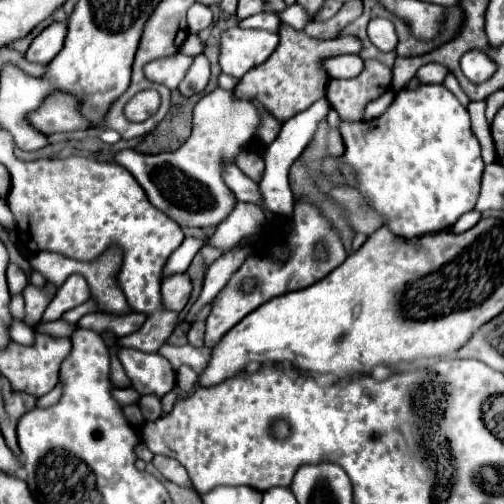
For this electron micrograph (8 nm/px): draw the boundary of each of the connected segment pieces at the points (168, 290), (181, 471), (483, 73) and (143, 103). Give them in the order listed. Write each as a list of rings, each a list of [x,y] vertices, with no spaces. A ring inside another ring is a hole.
[[[187,274],[165,278],[161,284],[161,302],[165,310],[181,312],[189,300],[189,294],[191,294],[191,280]]]
[[[153,456],[153,466],[173,484],[181,486],[181,488],[193,488],[189,476],[187,476],[187,470],[173,458],[169,456]]]
[[[471,50],[461,58],[461,70],[471,82],[485,82],[493,72],[495,64],[479,50]]]
[[[143,90],[135,98],[131,98],[125,106],[125,116],[131,122],[143,122],[147,120],[153,112],[157,112],[161,98],[153,90]]]

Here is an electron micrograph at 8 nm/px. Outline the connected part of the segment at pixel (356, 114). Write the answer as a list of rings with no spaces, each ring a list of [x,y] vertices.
[[[365,60],[365,70],[351,80],[329,80],[327,100],[341,118],[363,118],[367,102],[391,88],[391,68],[377,60]]]

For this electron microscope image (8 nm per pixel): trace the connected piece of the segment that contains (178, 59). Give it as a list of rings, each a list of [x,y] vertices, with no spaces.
[[[178,52],[173,56],[157,58],[157,60],[149,62],[143,68],[143,72],[145,72],[145,78],[149,76],[151,82],[161,82],[167,88],[176,88],[178,83],[183,80],[192,62],[192,57]]]

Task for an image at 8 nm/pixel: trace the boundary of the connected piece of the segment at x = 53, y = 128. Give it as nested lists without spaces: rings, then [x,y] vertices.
[[[53,94],[47,98],[45,106],[41,106],[37,112],[31,114],[31,124],[43,132],[43,134],[53,134],[53,132],[71,132],[75,130],[77,122],[77,102],[65,98],[65,94]]]

